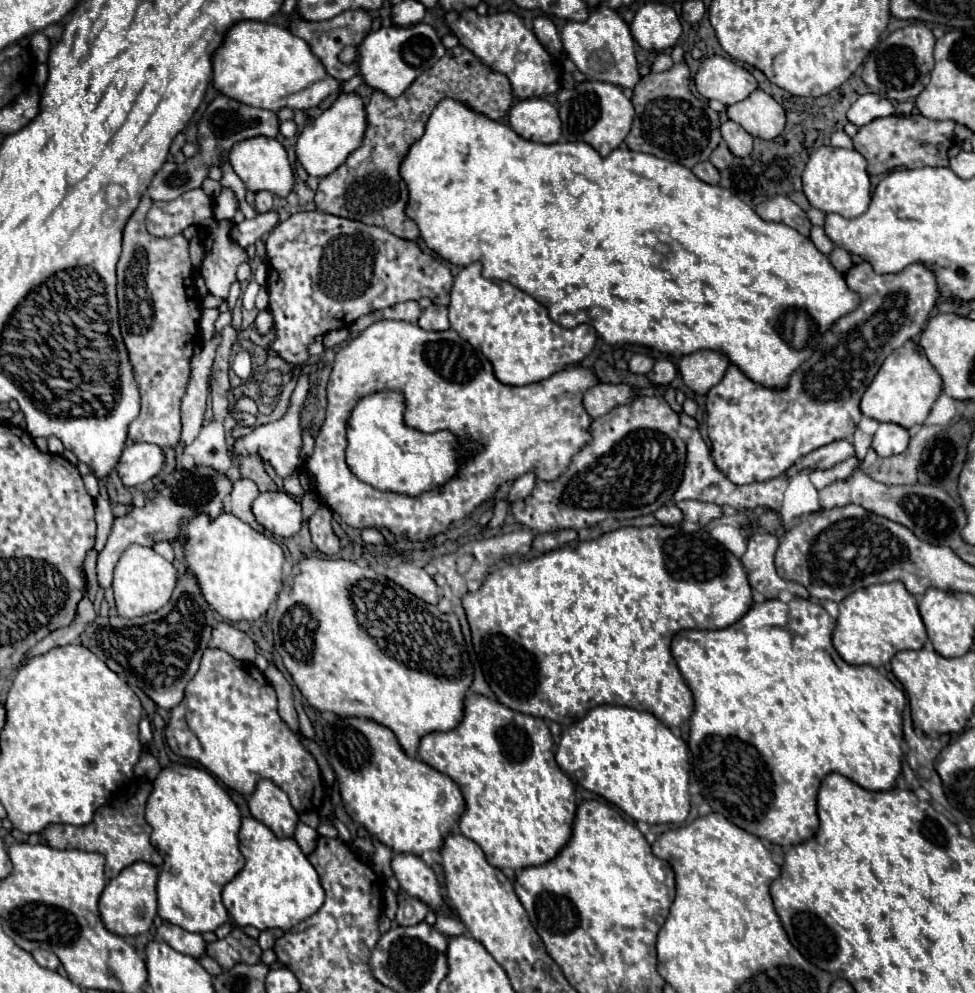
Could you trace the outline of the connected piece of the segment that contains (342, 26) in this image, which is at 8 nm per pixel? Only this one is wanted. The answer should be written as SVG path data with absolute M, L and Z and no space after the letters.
M350 10L350 12L344 12L344 14L336 16L336 18L332 18L332 22L306 22L306 20L296 20L296 22L292 22L290 30L296 36L300 36L302 40L308 42L310 50L322 60L322 64L326 66L326 70L328 70L330 76L334 76L336 80L346 82L346 80L350 80L352 76L358 74L358 64L354 62L354 64L346 66L346 64L342 64L338 60L338 54L340 54L340 50L344 46L350 46L350 44L360 46L360 42L370 32L370 24L372 24L372 20L370 20L370 14L366 10Z

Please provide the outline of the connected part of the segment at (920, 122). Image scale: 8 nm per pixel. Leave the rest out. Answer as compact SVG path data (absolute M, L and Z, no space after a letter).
M892 114L876 118L862 126L852 138L854 148L868 160L868 174L886 174L894 168L922 168L922 166L948 166L948 148L954 144L954 122L934 122L922 114Z

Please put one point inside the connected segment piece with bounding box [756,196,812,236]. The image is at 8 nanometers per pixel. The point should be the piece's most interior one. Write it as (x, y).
(781, 208)

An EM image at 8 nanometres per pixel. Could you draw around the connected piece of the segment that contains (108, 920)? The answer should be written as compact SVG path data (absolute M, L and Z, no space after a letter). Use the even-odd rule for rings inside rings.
M134 862L132 866L124 868L116 878L108 882L100 898L100 914L106 928L118 936L136 936L146 932L154 920L154 900L156 900L156 880L158 868L148 862ZM144 906L146 914L140 918L136 912Z

